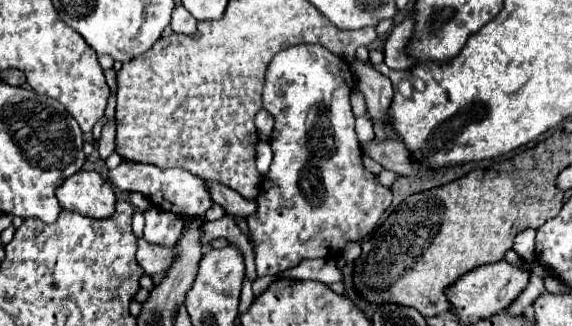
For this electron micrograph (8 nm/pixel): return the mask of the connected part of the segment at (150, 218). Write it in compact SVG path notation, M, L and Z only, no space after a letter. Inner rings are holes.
M151 207L145 211L145 241L161 247L173 247L181 237L185 219L171 213L161 213Z

